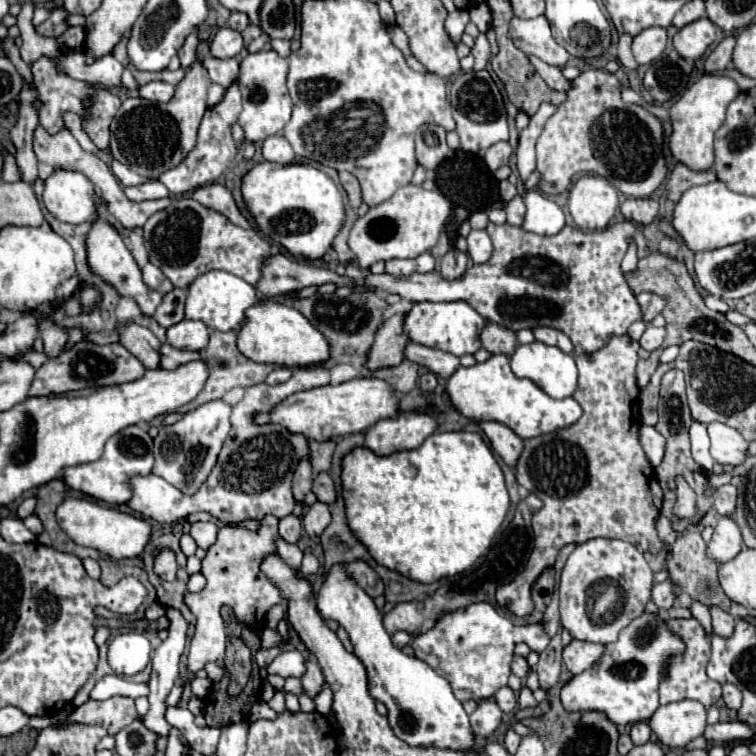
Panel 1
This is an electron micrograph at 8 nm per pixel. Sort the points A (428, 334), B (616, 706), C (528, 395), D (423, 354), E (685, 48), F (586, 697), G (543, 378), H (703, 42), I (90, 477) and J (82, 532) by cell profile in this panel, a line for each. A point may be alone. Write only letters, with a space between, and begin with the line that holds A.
A
B F
C
D
E H
G
I
J

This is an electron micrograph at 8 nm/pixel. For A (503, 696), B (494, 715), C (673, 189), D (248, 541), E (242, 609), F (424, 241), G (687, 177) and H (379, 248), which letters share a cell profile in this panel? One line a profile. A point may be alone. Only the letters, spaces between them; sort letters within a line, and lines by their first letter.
A
B
C G
D E
F H

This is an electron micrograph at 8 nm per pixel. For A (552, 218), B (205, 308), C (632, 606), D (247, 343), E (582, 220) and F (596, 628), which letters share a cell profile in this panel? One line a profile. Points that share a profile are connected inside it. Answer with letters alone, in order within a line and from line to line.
A
B
C F
D
E

